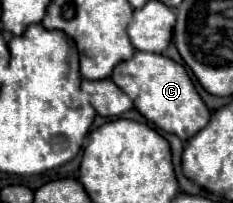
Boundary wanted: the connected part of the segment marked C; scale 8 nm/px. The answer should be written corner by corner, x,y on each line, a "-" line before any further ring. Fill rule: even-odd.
135,51
129,61
123,61
113,69
111,79
123,93
129,93
129,97
133,97
135,109
149,123
167,133
175,133
181,141
187,141
209,123
211,111
205,107
203,99
195,91
195,85
189,79
187,71
169,57

